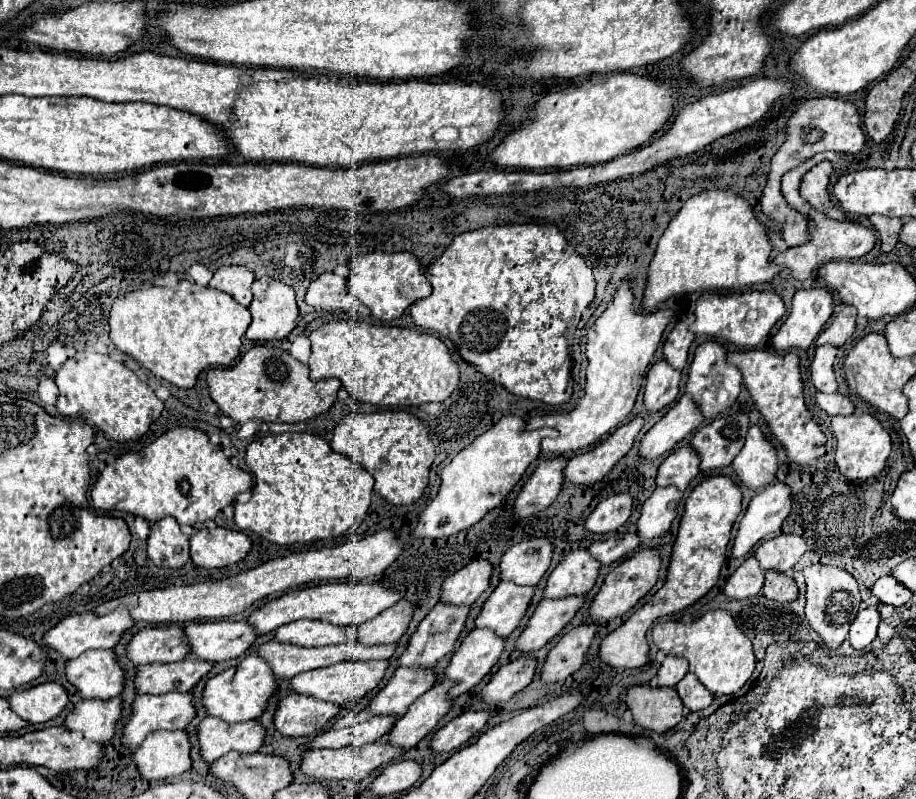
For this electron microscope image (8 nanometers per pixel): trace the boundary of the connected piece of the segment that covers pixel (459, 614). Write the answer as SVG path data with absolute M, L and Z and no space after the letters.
M437 603L433 607L433 611L427 615L427 619L423 619L423 623L417 627L417 631L413 633L407 651L399 657L401 665L423 665L423 667L433 667L441 657L445 657L447 653L453 651L461 631L465 629L465 621L469 617L471 605L451 605L451 603Z

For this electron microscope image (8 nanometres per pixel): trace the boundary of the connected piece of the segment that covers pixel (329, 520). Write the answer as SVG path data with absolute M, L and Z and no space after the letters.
M281 433L255 439L245 451L245 463L255 479L255 485L251 499L245 505L235 507L235 525L241 531L255 531L271 543L291 545L337 537L347 529L361 525L371 505L373 477L351 459L347 459L347 455L335 453L331 445L317 435Z

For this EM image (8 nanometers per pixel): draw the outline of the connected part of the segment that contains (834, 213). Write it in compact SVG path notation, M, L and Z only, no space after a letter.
M823 161L819 165L815 165L811 169L811 173L807 173L803 177L803 183L801 183L801 195L803 199L807 199L815 209L821 209L823 213L827 213L831 219L847 219L847 215L843 215L843 211L835 209L835 205L831 203L831 197L827 195L827 185L829 185L829 179L831 179L831 173L833 173L833 165L829 161Z

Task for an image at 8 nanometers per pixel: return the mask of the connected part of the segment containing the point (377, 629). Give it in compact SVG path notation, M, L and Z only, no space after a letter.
M401 599L395 603L395 607L359 625L357 639L363 643L397 643L407 633L411 617L413 605L407 599Z

